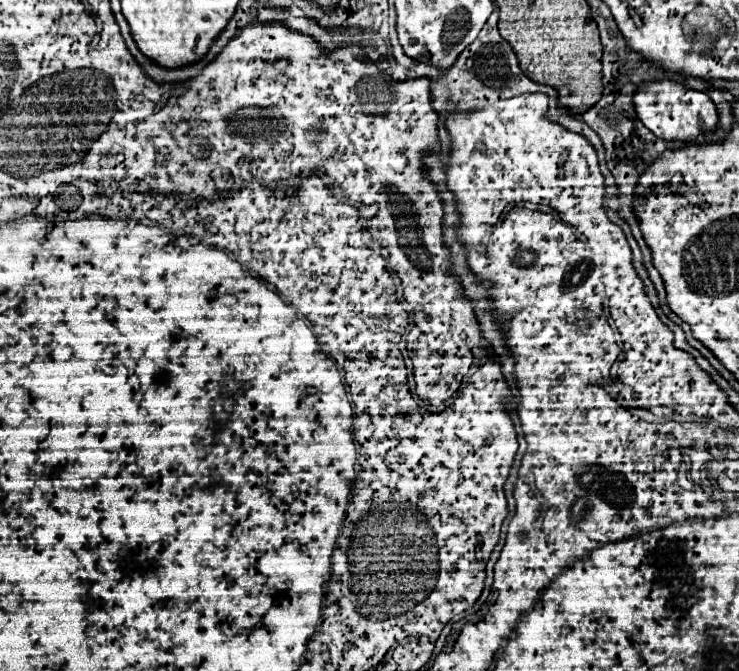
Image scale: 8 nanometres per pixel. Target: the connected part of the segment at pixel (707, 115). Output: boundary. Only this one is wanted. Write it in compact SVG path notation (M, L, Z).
M655 81L655 83L641 85L641 89L635 93L635 111L637 111L637 117L643 121L643 125L659 139L665 139L665 141L695 139L703 133L713 133L719 123L717 107L707 97L707 93L687 89L673 81Z

